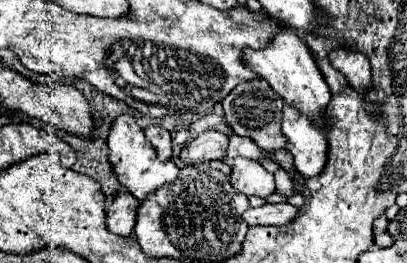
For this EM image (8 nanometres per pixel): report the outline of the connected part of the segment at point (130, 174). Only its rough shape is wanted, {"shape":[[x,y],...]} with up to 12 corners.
{"shape":[[134,116],[108,134],[110,164],[138,200],[178,178]]}

